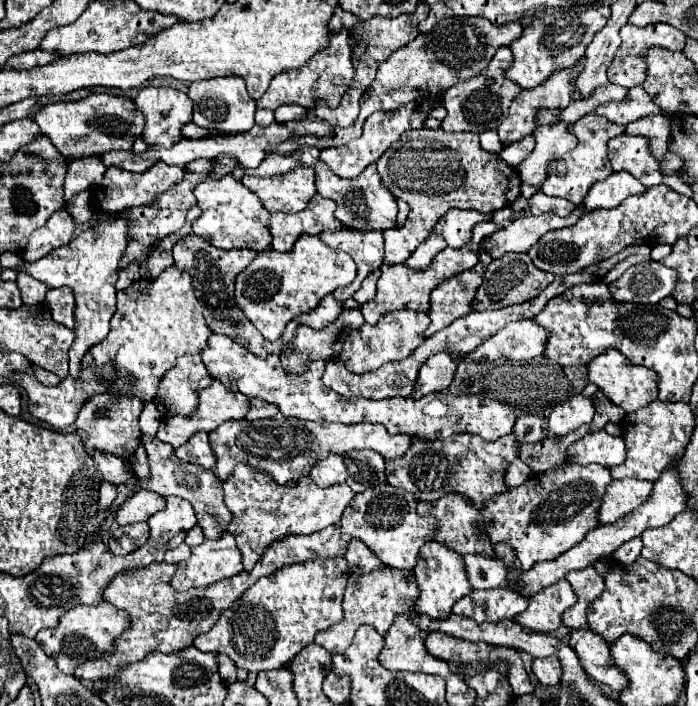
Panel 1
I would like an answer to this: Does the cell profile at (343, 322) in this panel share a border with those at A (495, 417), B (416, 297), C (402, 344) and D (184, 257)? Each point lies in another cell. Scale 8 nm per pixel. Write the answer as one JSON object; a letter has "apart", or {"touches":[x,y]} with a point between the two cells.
{"A":{"touches":[298,373]},"B":{"touches":[362,314]},"C":{"touches":[346,337]},"D":{"touches":[288,342]}}

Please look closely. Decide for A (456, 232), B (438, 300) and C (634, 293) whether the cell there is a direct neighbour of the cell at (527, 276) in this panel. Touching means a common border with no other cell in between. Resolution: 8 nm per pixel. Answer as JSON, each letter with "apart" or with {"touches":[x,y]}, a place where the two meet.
{"A":"apart","B":{"touches":[480,285]},"C":"apart"}

